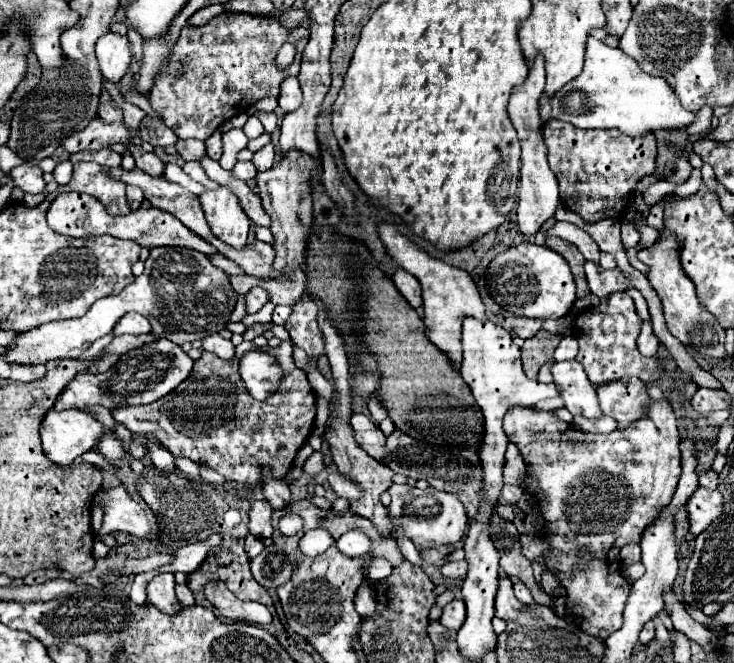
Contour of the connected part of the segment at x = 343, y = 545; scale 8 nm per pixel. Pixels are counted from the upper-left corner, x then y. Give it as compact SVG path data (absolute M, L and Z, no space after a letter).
M349 531L337 541L337 547L349 557L365 557L371 551L371 541L361 531Z

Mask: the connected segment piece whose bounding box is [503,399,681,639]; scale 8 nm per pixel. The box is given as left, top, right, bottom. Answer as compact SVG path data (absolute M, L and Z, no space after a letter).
M667 399L659 403L651 401L645 419L635 421L627 431L611 431L609 435L583 433L573 425L563 423L551 411L513 405L503 419L503 431L509 443L519 447L519 453L531 469L533 479L539 483L535 499L545 499L545 505L539 507L545 525L537 533L549 543L549 553L543 555L545 571L553 573L567 591L565 619L573 623L573 617L577 617L581 619L581 631L607 639L623 625L623 609L631 591L627 579L619 575L619 551L625 545L641 541L645 527L659 515L663 507L671 503L671 495L675 493L677 479L681 475L679 431L671 405Z

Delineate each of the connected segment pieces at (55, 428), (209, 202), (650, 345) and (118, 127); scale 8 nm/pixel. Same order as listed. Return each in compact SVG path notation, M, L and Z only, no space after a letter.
M51 409L41 423L43 453L61 467L71 465L79 455L91 451L101 435L103 425L79 409Z
M229 187L205 191L199 199L211 233L227 245L243 249L249 231L249 217L241 209L239 199L229 191Z
M643 321L643 329L641 329L641 335L637 339L637 345L639 345L641 355L647 355L647 357L651 357L659 351L659 339L653 333L651 321Z
M93 119L83 131L67 137L63 141L63 149L69 153L77 151L97 151L103 147L109 147L113 141L127 143L129 131L123 127L123 123L103 123L101 119Z

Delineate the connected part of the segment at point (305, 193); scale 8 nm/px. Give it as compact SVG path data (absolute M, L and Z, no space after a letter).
M289 149L281 159L269 169L257 175L259 185L259 197L263 203L263 209L271 217L271 233L273 233L273 249L275 249L275 261L273 269L279 273L277 279L259 279L249 275L231 275L231 287L235 291L235 297L245 295L251 287L259 285L267 291L269 301L273 305L293 305L301 299L305 293L305 273L301 271L301 263L305 259L305 241L307 241L307 227L311 227L311 181L315 177L321 177L321 159L313 159L311 155Z

